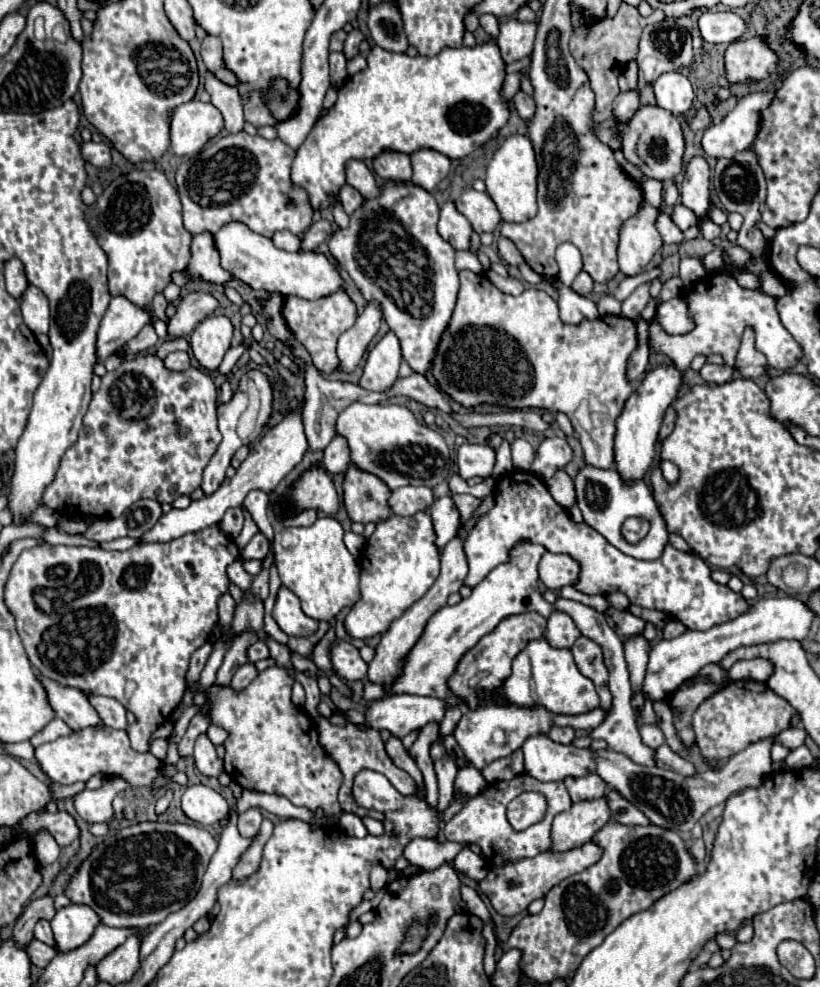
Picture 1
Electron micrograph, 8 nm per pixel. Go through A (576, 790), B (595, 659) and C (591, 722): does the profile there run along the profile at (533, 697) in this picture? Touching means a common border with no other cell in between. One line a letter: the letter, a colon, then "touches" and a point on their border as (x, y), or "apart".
A: apart
B: touches (585, 676)
C: touches (552, 711)

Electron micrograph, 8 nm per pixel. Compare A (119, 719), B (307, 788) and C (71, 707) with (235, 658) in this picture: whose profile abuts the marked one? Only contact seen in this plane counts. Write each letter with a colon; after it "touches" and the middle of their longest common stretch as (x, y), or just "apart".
A: apart
B: touches (221, 684)
C: apart

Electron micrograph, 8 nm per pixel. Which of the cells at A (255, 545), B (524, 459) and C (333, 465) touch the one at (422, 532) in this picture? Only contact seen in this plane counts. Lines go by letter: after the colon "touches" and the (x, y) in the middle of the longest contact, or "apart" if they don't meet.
A: apart
B: apart
C: apart

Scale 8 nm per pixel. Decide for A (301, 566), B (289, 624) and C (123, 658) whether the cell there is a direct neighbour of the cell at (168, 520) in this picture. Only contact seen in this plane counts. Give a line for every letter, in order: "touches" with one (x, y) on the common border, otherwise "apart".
A: apart
B: apart
C: touches (179, 536)

